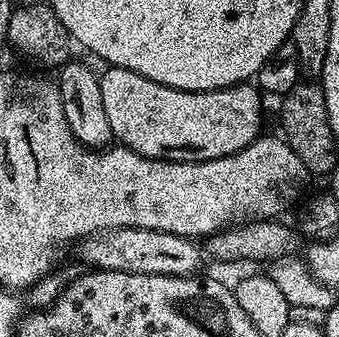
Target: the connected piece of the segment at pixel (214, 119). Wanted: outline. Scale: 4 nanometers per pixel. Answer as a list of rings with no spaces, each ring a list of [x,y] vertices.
[[[108,67],[106,71],[107,73],[104,71],[100,75],[99,85],[112,137],[122,147],[131,148],[151,160],[180,160],[196,164],[225,158],[252,144],[264,131],[264,97],[254,83],[235,84],[231,88],[218,88],[208,92],[186,92],[153,82],[133,70]]]

